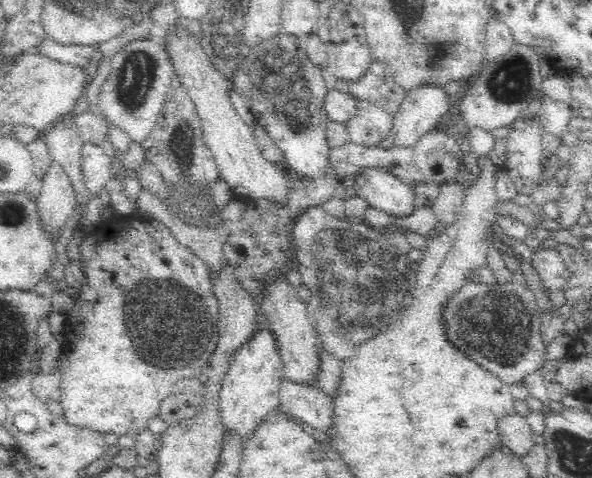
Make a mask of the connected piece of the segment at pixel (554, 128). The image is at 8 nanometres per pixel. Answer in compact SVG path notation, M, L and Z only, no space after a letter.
M543 92L540 95L541 110L538 113L541 126L545 132L557 136L557 138L566 138L569 121L572 118L572 113L569 105L556 100L555 97L547 95Z

